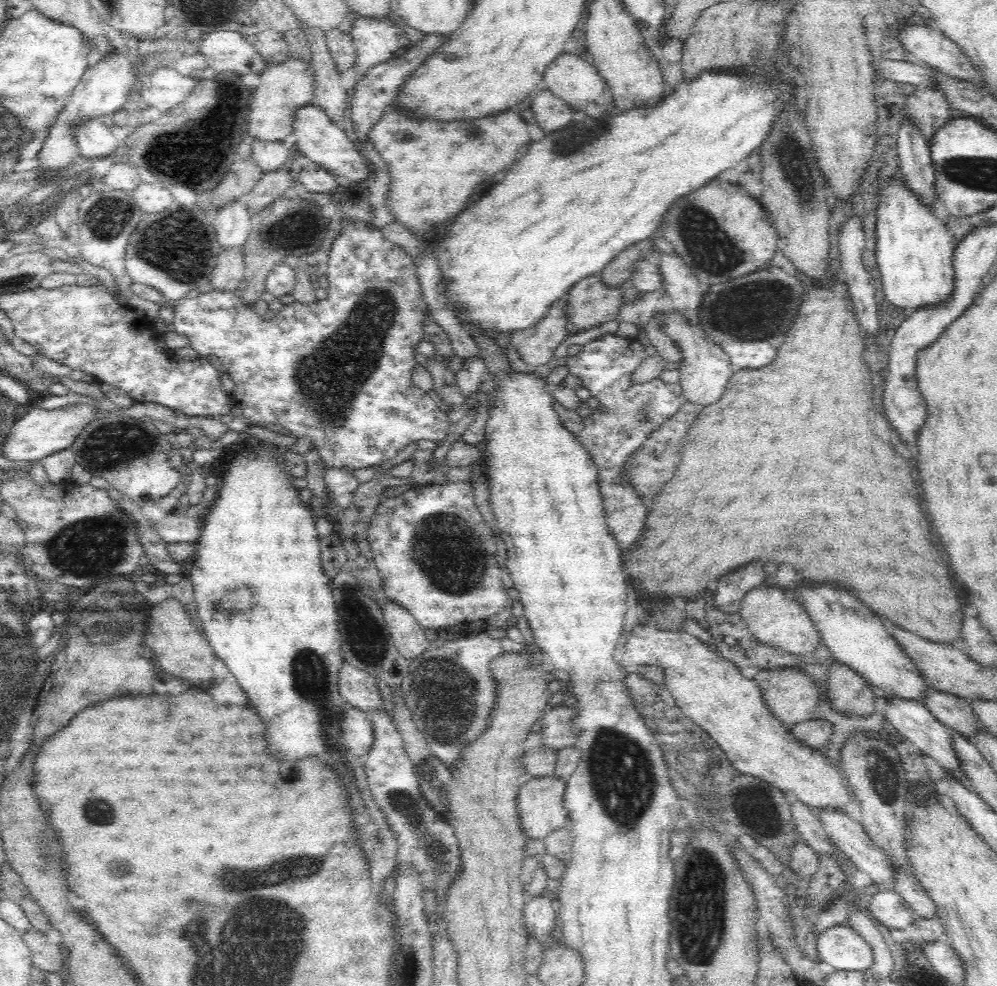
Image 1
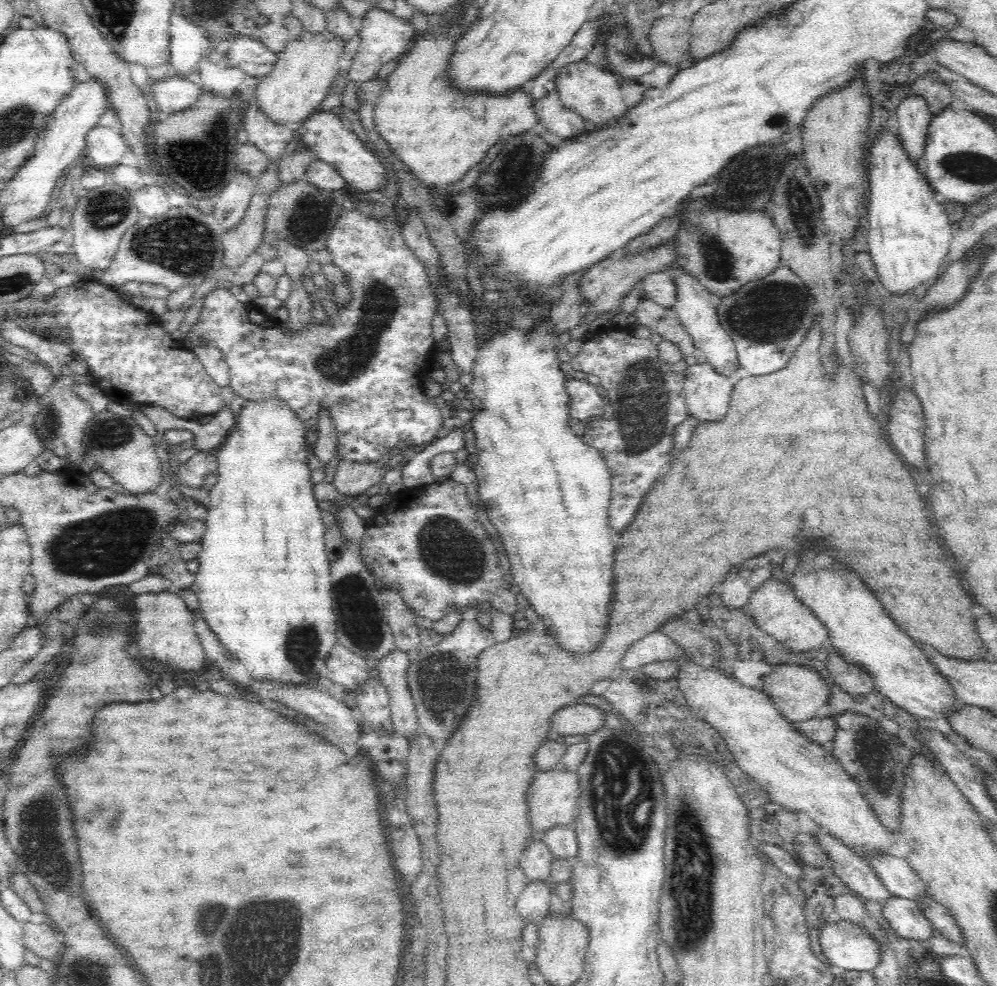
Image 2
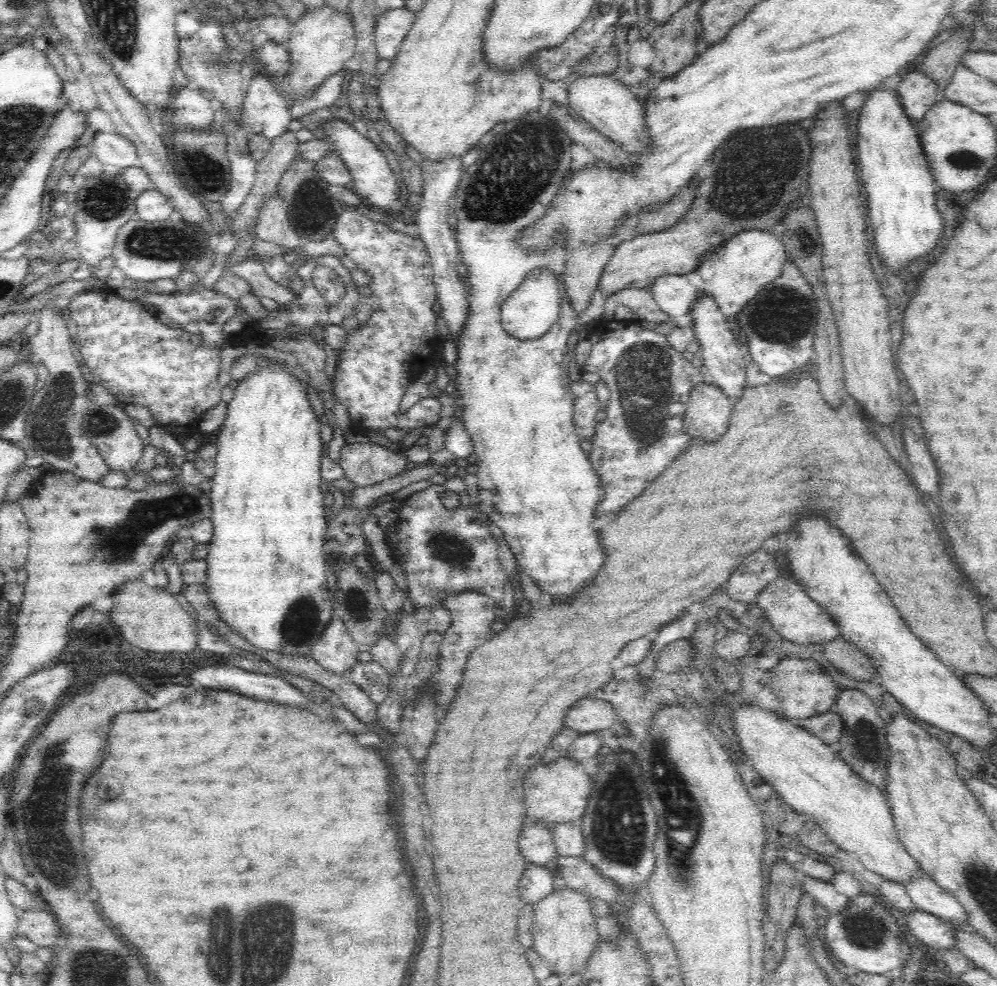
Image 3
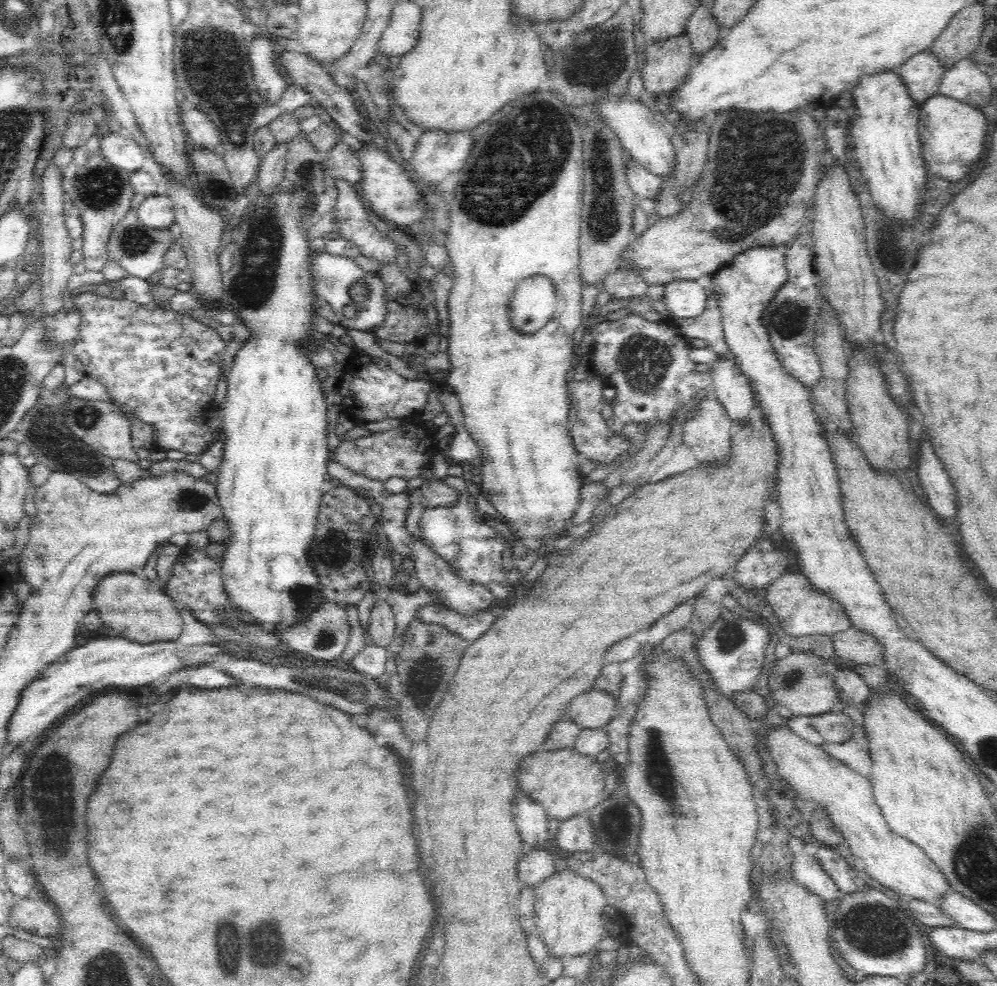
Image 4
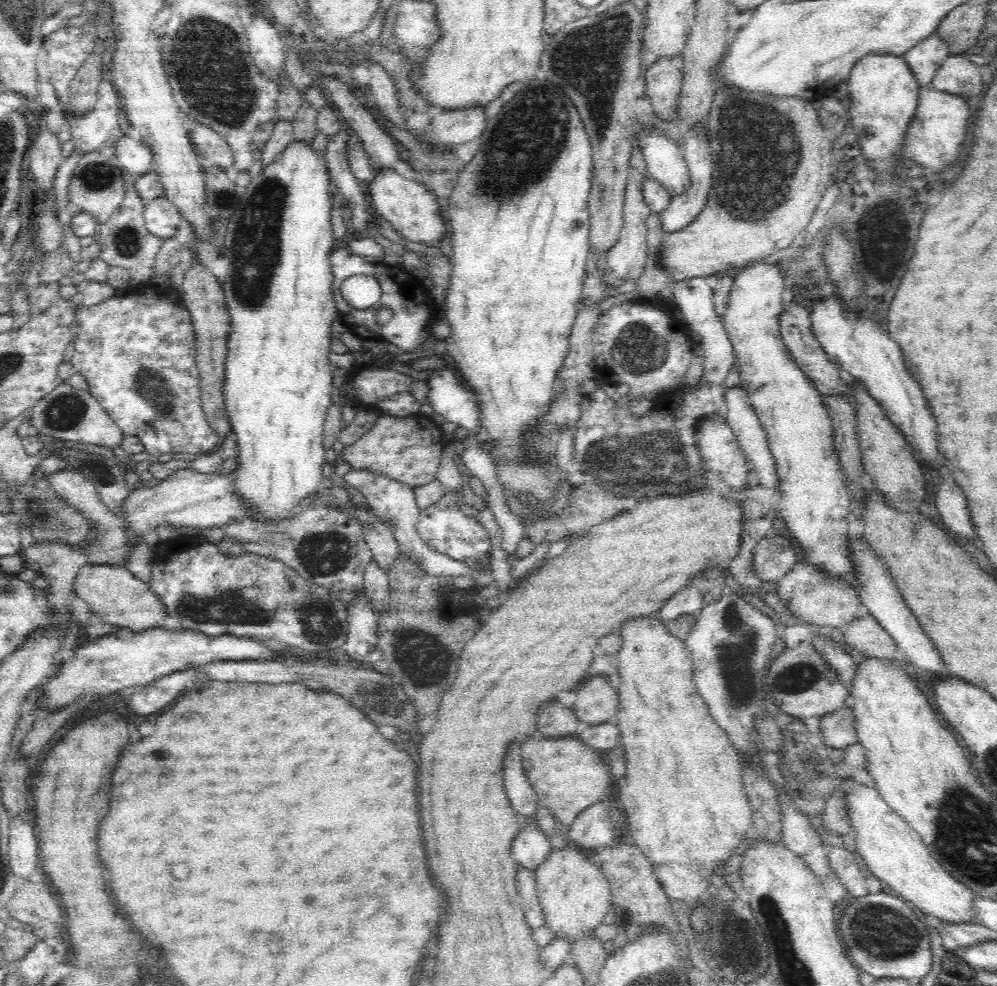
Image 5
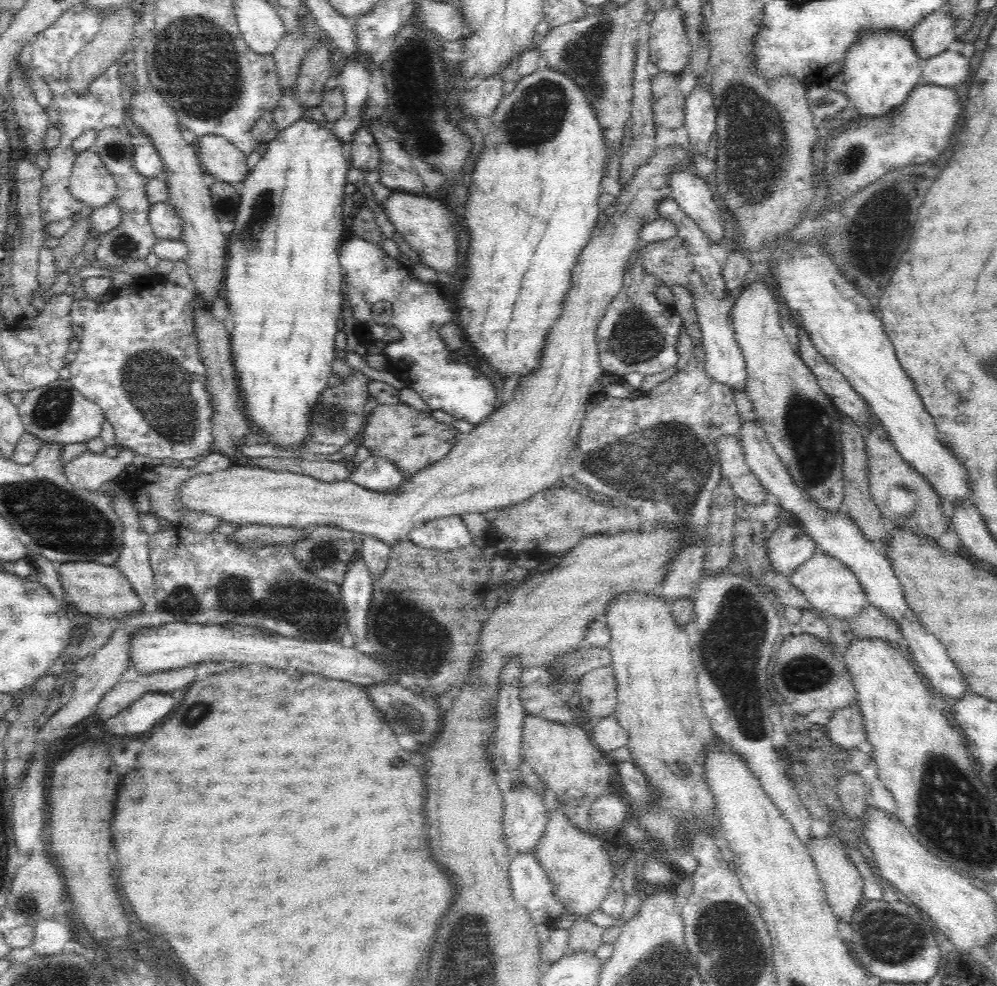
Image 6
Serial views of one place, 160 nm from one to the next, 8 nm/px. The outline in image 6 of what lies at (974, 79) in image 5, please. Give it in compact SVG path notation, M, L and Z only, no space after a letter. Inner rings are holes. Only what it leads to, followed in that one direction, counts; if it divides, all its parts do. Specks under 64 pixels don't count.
M941 52L921 64L921 80L928 85L956 88L968 82L972 74L968 61L961 53Z

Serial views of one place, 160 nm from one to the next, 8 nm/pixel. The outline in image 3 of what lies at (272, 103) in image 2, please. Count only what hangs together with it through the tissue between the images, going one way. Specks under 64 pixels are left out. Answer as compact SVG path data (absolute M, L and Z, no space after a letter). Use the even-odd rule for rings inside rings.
M329 6L315 11L305 11L302 18L291 25L291 35L286 42L288 70L284 76L274 79L276 93L292 106L298 101L311 97L326 79L346 70L346 62L354 56L355 40L350 14L342 15Z

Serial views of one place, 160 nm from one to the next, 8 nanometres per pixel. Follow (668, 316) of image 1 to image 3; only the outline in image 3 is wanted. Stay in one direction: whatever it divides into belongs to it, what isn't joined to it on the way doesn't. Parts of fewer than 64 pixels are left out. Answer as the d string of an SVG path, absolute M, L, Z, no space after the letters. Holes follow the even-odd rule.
M701 380L690 390L688 402L686 402L686 410L683 414L685 431L692 439L699 438L704 441L713 441L720 438L728 428L733 404L734 399L728 398L728 395L722 389L714 383L706 383L706 380Z

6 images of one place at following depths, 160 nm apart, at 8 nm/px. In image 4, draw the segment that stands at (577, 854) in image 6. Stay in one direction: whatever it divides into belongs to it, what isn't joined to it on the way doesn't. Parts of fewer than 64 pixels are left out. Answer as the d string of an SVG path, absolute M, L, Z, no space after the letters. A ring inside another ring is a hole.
M564 870L560 874L554 873L533 891L535 934L546 944L549 957L565 961L566 958L592 953L596 949L596 945L606 934L602 912L607 905L606 897L598 884Z

